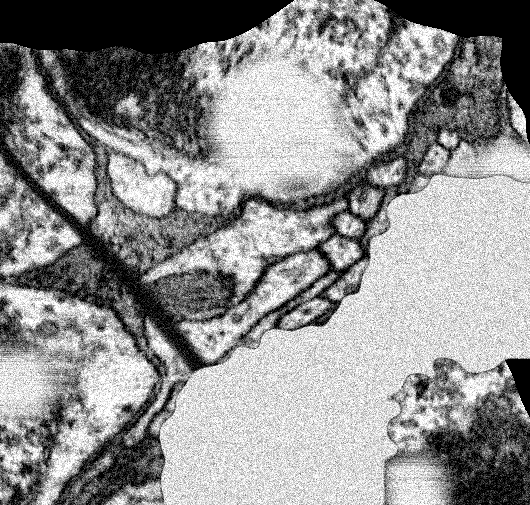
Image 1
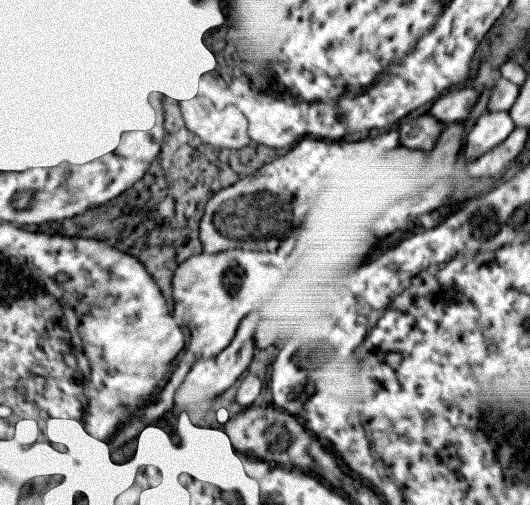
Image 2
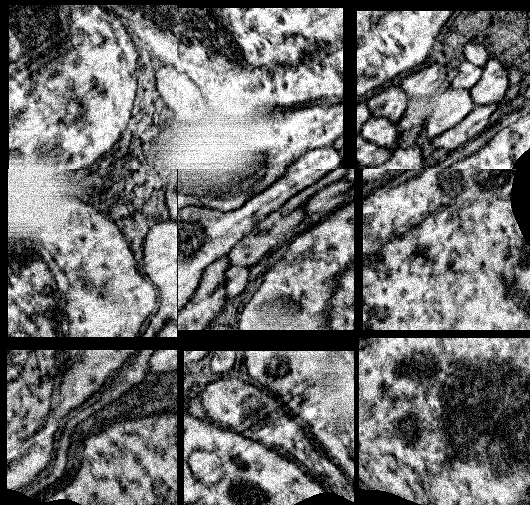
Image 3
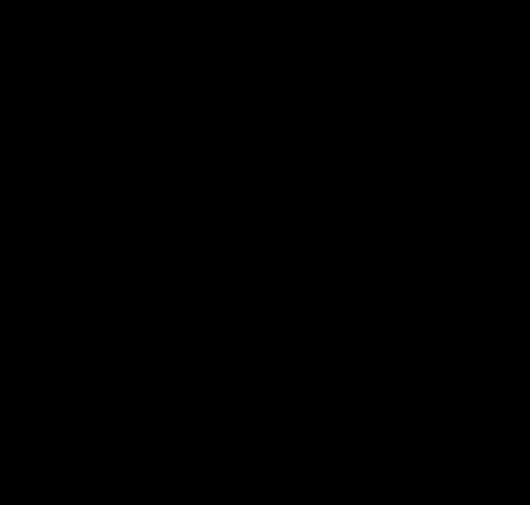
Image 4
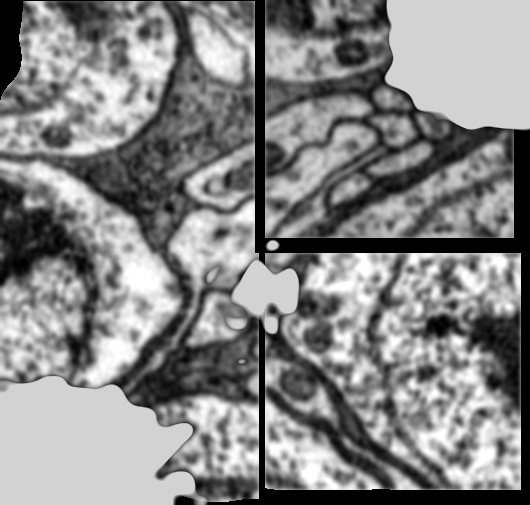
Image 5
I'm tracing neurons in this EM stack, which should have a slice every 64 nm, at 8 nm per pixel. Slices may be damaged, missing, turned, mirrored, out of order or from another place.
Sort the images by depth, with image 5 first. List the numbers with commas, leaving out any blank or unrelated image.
5, 1, 2, 3

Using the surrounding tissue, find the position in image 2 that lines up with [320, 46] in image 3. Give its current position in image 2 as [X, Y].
[367, 76]

